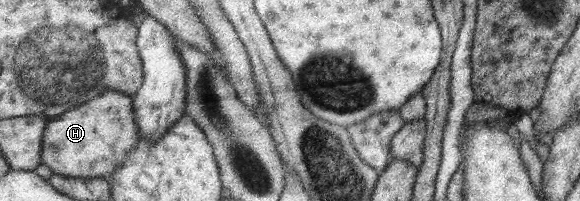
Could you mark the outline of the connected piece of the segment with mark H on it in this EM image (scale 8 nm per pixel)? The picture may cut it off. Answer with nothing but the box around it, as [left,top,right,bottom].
[40,89,139,180]

